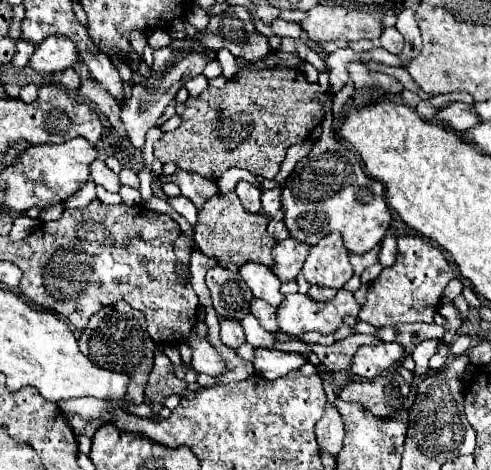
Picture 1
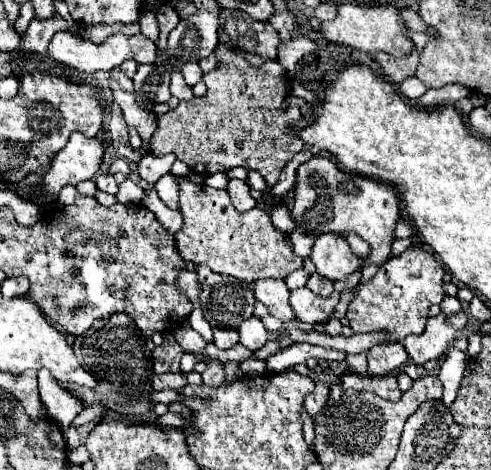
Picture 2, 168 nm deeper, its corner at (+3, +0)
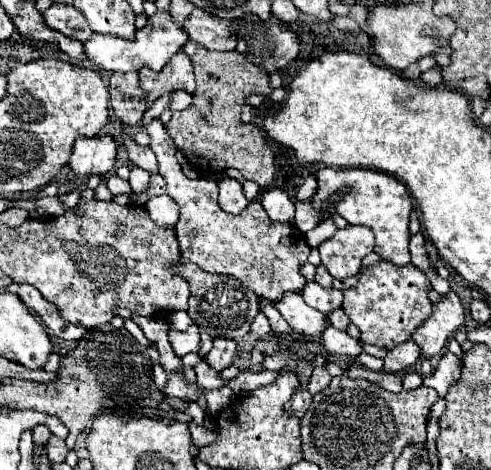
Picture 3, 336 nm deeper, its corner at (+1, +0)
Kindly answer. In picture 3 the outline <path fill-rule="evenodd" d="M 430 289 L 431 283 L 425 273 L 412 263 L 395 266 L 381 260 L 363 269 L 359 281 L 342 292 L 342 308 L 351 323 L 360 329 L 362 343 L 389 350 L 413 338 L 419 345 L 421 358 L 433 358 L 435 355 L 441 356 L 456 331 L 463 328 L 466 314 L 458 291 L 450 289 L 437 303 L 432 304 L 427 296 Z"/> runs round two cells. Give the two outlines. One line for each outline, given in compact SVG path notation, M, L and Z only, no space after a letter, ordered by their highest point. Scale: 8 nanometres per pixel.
M380 261L361 271L359 281L344 290L342 308L360 329L362 343L379 345L386 349L399 346L412 338L413 332L432 311L432 303L427 296L431 283L423 271L409 262L395 266L388 261Z
M450 289L432 304L426 321L413 332L412 338L419 345L421 358L441 356L456 331L465 325L465 309L458 295L458 291Z

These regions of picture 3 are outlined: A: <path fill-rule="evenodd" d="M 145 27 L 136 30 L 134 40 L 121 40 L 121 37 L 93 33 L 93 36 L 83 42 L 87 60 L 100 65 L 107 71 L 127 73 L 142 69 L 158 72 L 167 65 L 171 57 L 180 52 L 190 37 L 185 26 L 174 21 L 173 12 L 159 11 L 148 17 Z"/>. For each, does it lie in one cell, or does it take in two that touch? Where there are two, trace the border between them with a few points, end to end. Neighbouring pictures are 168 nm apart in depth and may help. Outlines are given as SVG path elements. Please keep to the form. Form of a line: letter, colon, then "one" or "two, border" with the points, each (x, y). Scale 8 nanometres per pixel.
A: one

